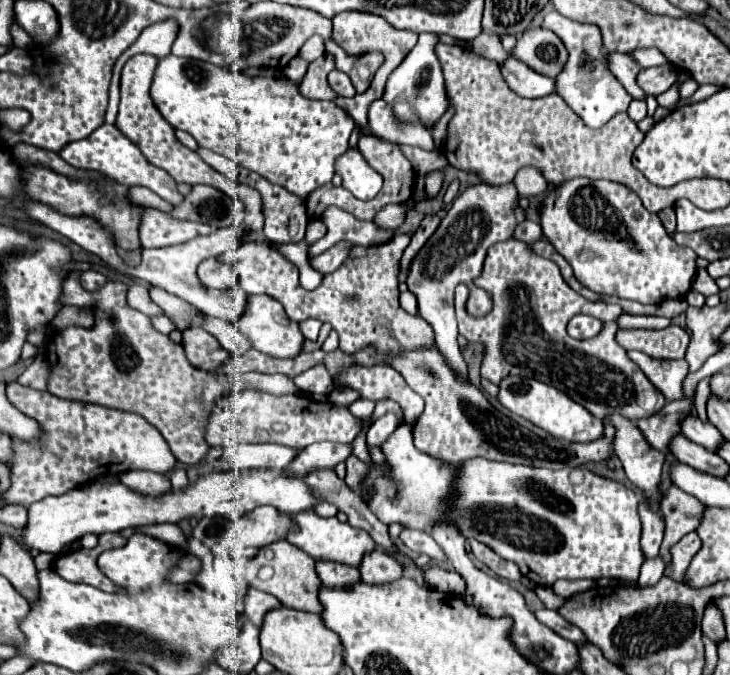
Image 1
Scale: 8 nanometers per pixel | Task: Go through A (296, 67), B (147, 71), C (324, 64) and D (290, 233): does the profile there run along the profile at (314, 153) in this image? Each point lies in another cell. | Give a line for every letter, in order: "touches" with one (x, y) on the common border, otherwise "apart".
A: touches (290, 80)
B: touches (154, 102)
C: touches (310, 97)
D: touches (267, 179)

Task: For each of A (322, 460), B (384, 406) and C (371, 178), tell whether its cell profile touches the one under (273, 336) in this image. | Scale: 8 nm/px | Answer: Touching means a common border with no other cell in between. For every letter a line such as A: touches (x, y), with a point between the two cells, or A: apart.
A: apart
B: apart
C: apart

